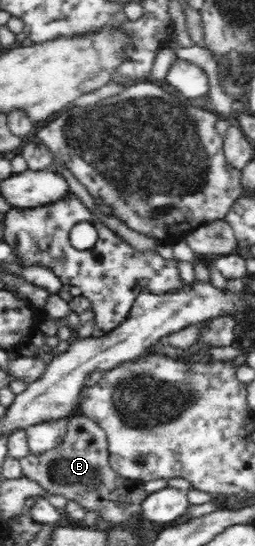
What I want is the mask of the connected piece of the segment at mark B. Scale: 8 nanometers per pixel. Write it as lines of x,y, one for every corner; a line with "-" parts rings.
72,416
69,419
67,436
54,449
43,454
28,454
19,459
21,470
27,478
33,478
46,489
48,495
63,495
68,500
74,500
84,506
86,511
100,512
100,521
103,525
123,525
133,517
139,515
141,501
148,493
144,491
142,480
126,480
120,477
110,465
107,451
107,433
94,421
82,416

